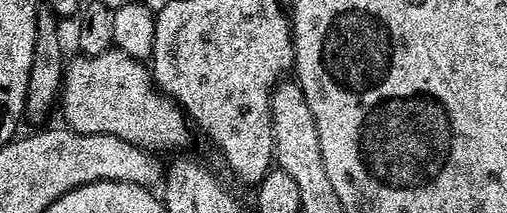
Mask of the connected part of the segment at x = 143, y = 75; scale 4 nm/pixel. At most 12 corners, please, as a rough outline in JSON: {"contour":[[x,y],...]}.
{"contour":[[116,49],[68,60],[68,130],[150,153],[191,124],[150,68]]}

